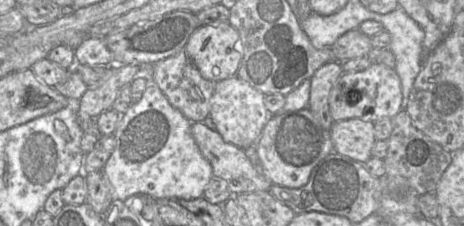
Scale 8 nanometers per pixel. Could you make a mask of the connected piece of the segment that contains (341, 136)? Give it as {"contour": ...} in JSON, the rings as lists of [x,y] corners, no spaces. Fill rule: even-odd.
{"contour":[[[357,118],[334,121],[330,133],[334,152],[361,164],[372,157],[371,149],[376,142],[373,122]]]}

